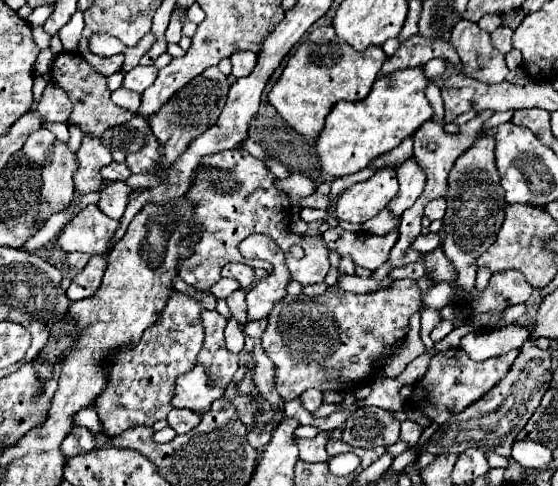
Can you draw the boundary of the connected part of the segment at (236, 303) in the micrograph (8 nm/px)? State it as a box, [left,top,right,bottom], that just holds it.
[226,290,248,328]

